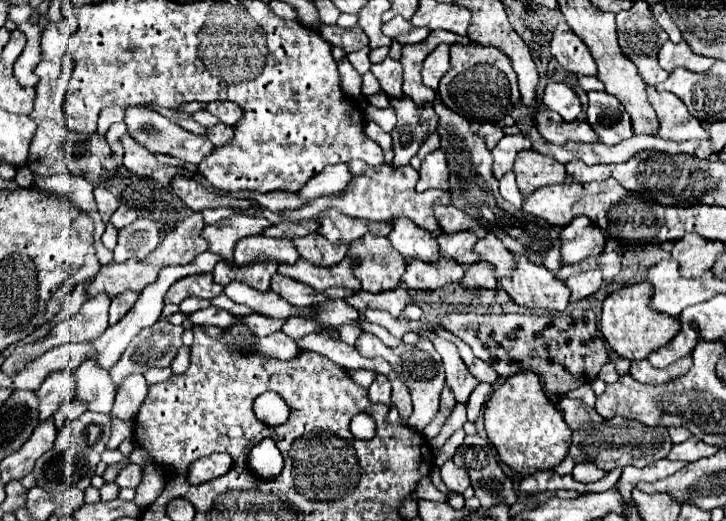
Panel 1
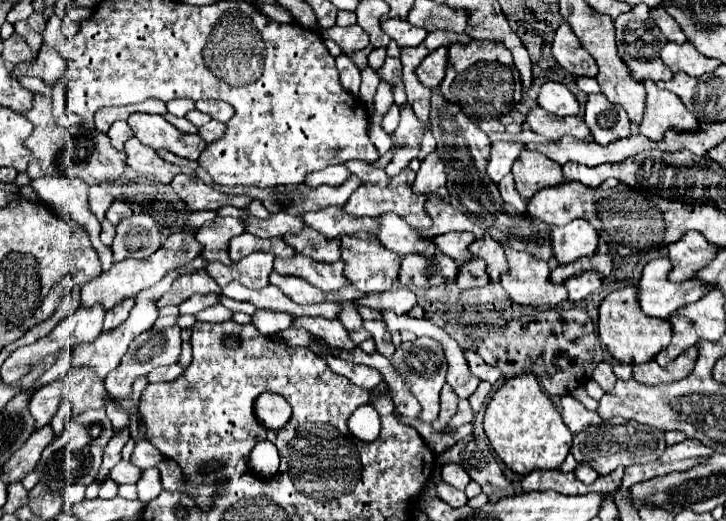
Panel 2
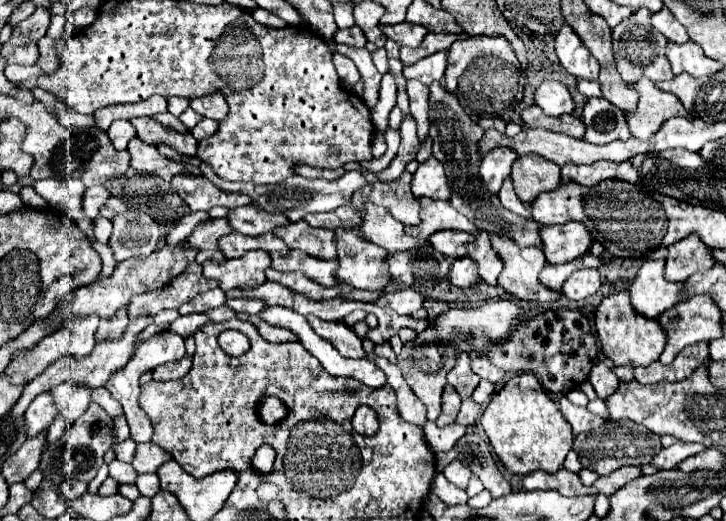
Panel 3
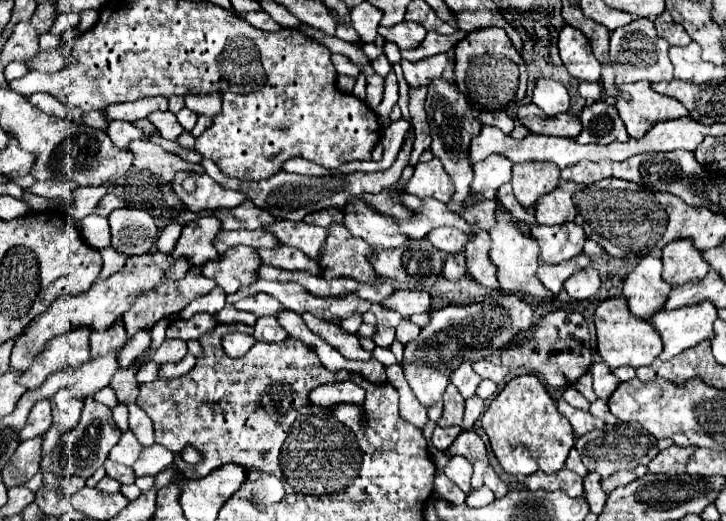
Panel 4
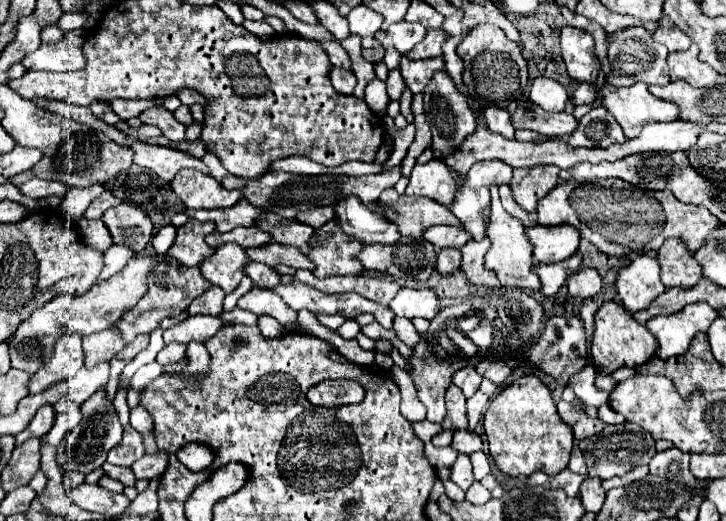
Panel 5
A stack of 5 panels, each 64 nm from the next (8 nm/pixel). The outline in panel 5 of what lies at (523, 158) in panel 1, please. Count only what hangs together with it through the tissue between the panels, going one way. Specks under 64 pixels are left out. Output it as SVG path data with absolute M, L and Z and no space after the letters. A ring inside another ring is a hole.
M534 166L514 170L514 178L510 182L514 200L526 212L536 212L538 200L558 184L558 172L560 168L554 166Z

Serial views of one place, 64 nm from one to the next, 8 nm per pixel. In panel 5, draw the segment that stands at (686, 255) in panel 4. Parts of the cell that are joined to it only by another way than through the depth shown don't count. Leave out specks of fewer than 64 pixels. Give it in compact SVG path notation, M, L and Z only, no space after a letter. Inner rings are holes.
M674 238L666 240L656 254L660 278L666 288L692 288L702 278L702 268L692 258L692 252Z

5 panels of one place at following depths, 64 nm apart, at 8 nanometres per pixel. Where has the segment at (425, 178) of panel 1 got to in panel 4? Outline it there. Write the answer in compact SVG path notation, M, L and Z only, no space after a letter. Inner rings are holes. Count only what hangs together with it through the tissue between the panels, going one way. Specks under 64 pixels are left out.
M432 158L426 164L416 164L414 166L414 174L406 186L408 194L414 194L418 198L436 198L444 204L450 202L452 194L454 194L454 184L450 180L450 176L446 174L446 170L442 168L442 164Z

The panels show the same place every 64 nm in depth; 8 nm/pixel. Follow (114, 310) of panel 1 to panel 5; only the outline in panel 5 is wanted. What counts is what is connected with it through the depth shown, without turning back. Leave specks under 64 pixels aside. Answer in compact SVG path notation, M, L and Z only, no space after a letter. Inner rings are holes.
M108 328L104 332L90 336L90 340L84 340L82 348L84 348L84 368L92 370L98 364L110 362L124 348L124 344L116 330Z

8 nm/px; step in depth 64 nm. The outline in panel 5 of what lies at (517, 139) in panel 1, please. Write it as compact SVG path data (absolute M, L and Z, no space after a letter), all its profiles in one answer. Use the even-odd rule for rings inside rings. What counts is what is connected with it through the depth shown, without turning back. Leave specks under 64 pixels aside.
M490 160L490 162L476 162L472 168L470 168L470 172L466 174L466 178L464 178L464 182L460 184L460 188L458 188L458 192L456 192L456 198L454 198L454 202L452 202L452 206L450 206L450 212L462 222L462 226L468 230L468 232L472 232L472 236L476 238L476 240L482 240L482 238L486 238L486 214L484 214L484 210L486 208L490 208L490 184L508 184L512 179L512 168L510 166L506 166L506 164L502 164L502 162L498 162L498 160Z

